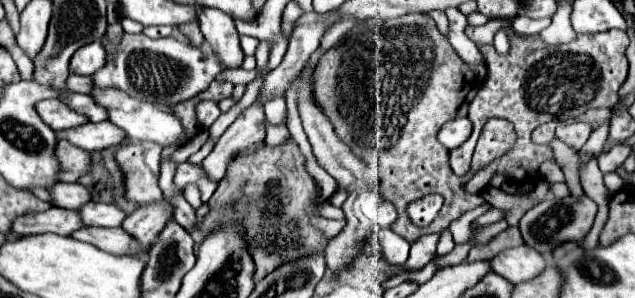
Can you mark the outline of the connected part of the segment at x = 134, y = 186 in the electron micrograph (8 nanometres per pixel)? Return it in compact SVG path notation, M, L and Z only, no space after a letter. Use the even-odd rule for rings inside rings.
M138 143L138 149L124 145L118 149L116 159L126 175L126 197L138 205L160 201L162 191L158 187L162 147L152 143Z

